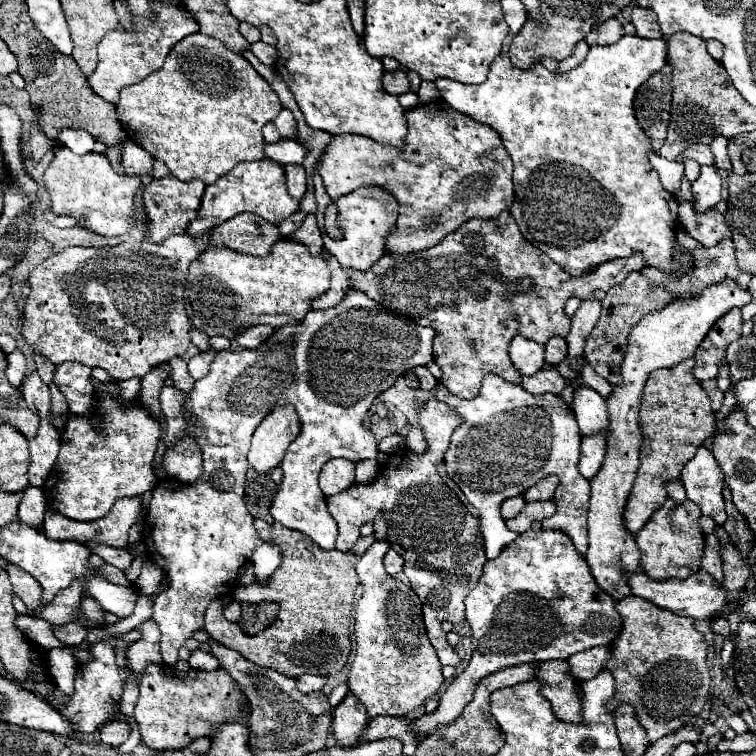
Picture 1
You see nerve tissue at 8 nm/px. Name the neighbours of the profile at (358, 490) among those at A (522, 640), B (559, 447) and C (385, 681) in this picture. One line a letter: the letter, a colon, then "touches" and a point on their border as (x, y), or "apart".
A: touches (472, 589)
B: touches (456, 429)
C: touches (425, 626)

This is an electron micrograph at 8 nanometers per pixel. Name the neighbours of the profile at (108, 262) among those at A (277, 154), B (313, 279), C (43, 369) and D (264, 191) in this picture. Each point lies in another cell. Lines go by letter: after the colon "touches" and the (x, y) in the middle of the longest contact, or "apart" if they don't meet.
A: apart
B: touches (183, 287)
C: touches (44, 357)
D: touches (195, 239)

